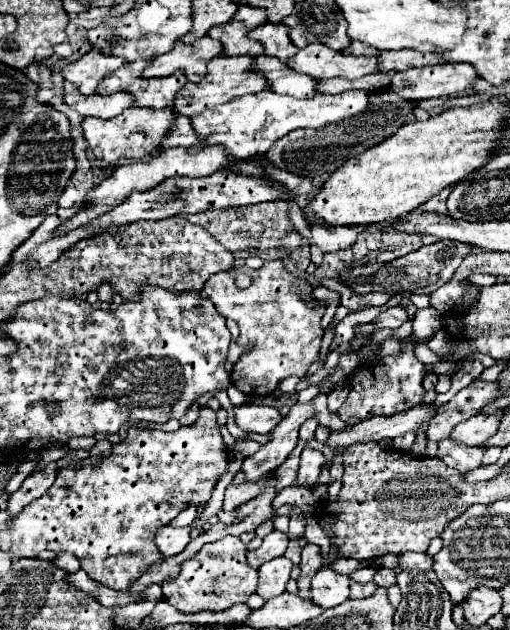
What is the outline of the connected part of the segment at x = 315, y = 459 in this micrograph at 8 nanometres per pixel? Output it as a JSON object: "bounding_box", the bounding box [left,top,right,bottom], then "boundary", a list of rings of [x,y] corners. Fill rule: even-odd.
{"bounding_box":[296,448,326,486],"boundary":[[[304,448],[302,456],[300,456],[300,468],[298,468],[296,482],[300,486],[312,486],[320,476],[320,466],[322,464],[326,464],[326,458],[320,450]]]}

